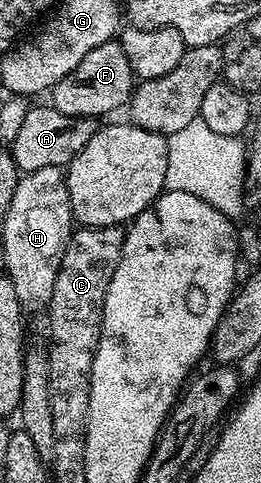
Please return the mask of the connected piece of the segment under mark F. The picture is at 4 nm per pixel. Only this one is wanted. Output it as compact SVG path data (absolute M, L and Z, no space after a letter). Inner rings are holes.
M111 41L104 45L96 45L68 77L64 77L49 92L48 98L52 106L60 113L72 119L94 119L98 115L106 115L118 106L129 104L134 94L136 76L128 57L124 53L121 42Z

